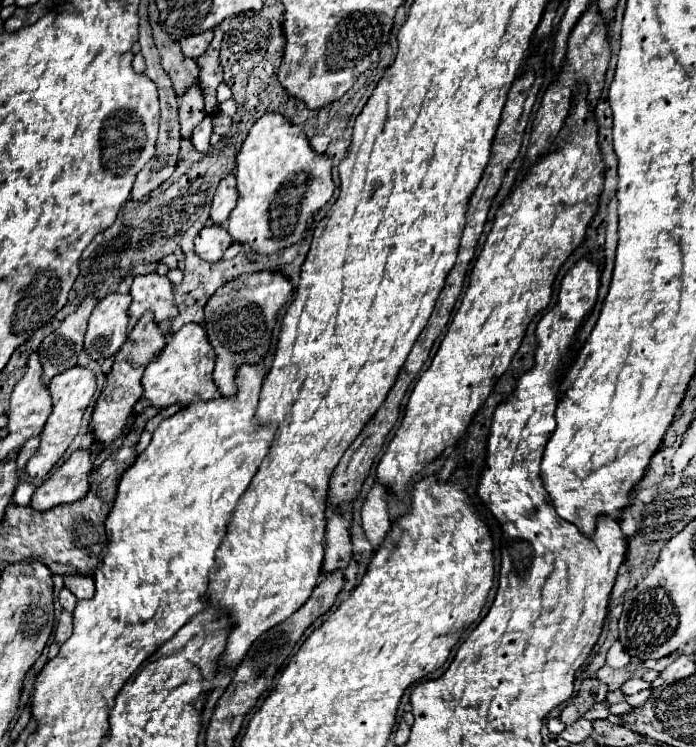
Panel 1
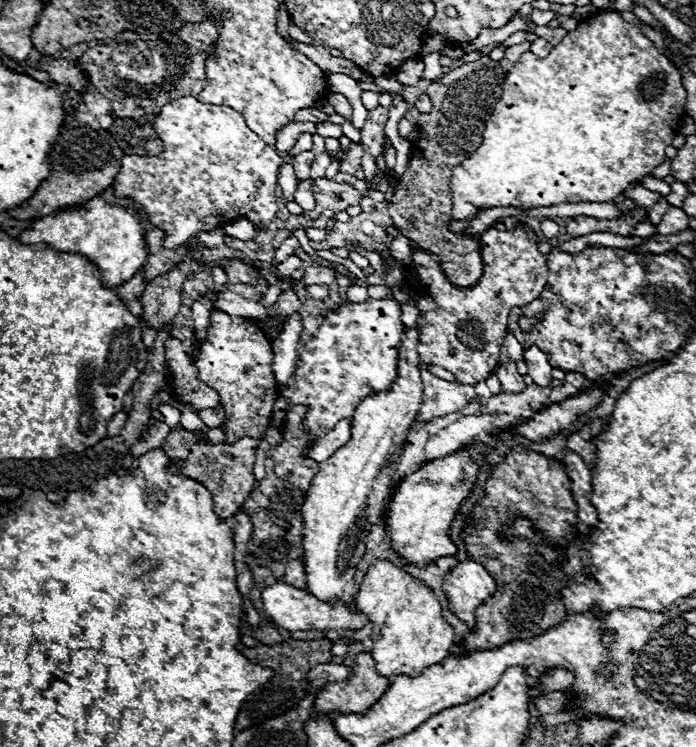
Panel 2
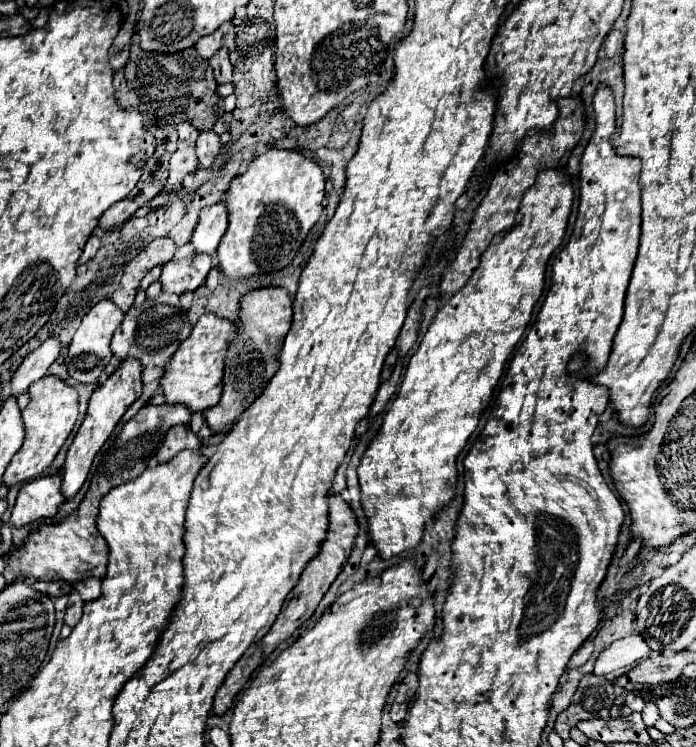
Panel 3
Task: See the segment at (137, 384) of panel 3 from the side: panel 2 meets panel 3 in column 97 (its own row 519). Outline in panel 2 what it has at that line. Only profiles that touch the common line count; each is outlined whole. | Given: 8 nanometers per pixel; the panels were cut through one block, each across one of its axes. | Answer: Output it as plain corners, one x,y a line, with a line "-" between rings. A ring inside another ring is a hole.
484,446
446,454
442,458
426,462
418,472
412,472
400,482
388,510
392,546
396,548
400,558
406,558
412,564
420,564
442,556
454,556
458,552
458,546
452,542
448,530
450,522
460,510
460,504
474,490
480,472
478,460
480,456
484,458
482,452
486,452

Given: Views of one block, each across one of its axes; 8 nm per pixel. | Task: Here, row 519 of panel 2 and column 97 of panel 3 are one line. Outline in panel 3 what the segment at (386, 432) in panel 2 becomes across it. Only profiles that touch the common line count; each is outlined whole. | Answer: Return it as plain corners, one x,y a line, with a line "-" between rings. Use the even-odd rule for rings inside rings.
100,300
90,312
84,316
80,328
76,330
68,350
66,350
66,368
70,378
82,384
96,384
102,370
108,366
112,354
110,354
110,338
116,332
116,328
122,324
124,312
112,302
112,300

